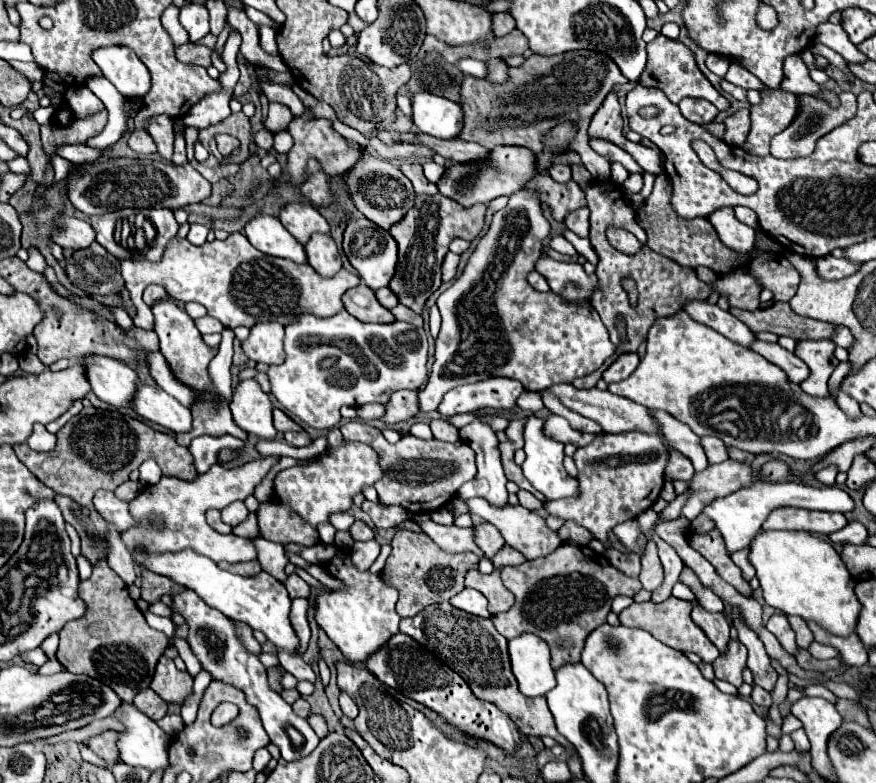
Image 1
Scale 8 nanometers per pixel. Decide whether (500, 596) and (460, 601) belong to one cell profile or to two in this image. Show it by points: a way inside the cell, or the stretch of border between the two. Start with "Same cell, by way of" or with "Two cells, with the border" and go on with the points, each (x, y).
Two cells, with the border (466, 587), (478, 590), (479, 592), (481, 592), (481, 594), (483, 594), (483, 596), (485, 596), (486, 601), (488, 603), (490, 615)

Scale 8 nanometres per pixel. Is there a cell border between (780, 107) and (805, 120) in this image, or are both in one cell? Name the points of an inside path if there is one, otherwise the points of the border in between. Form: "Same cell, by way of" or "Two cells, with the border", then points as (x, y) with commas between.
Two cells, with the border (770, 155), (770, 141), (772, 137), (779, 135), (779, 132), (788, 128), (796, 116), (798, 110), (798, 98), (796, 95)

